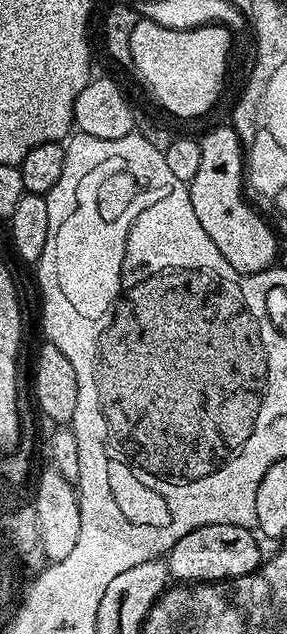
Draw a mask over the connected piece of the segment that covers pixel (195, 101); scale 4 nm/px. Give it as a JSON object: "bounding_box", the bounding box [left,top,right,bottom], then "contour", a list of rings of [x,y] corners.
{"bounding_box":[132,19,231,117],"contour":[[[139,19],[136,23],[136,31],[132,31],[132,66],[133,72],[136,71],[142,76],[144,84],[150,88],[150,93],[171,113],[174,117],[198,117],[201,113],[206,113],[214,105],[214,100],[218,97],[218,92],[222,89],[222,80],[226,77],[226,60],[230,57],[230,33],[231,30],[224,25],[201,25],[199,29],[169,29],[155,21]]]}

